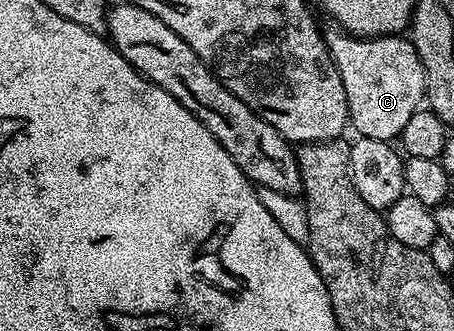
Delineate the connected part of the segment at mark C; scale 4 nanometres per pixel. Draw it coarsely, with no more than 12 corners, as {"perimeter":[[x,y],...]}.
{"perimeter":[[325,34],[358,137],[393,142],[423,108],[402,35]]}

